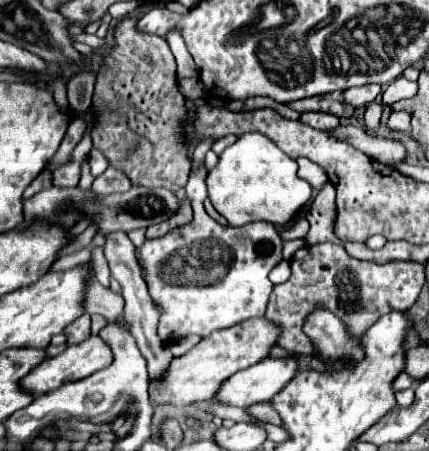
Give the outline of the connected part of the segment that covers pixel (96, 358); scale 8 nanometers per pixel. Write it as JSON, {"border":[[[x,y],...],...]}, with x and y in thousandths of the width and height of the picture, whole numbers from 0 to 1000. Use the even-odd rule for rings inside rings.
{"border":[[[207,745],[203,754],[161,767],[138,789],[124,789],[114,798],[105,798],[100,807],[82,812],[72,820],[72,829],[63,829],[54,838],[54,860],[63,860],[63,869],[82,869],[82,878],[91,878],[91,874],[105,874],[105,869],[119,869],[119,865],[147,856],[152,847],[203,838],[203,834],[249,816],[249,807],[259,807],[259,803],[263,803],[263,780],[259,780],[254,763],[245,763],[245,754],[235,745]]]}

